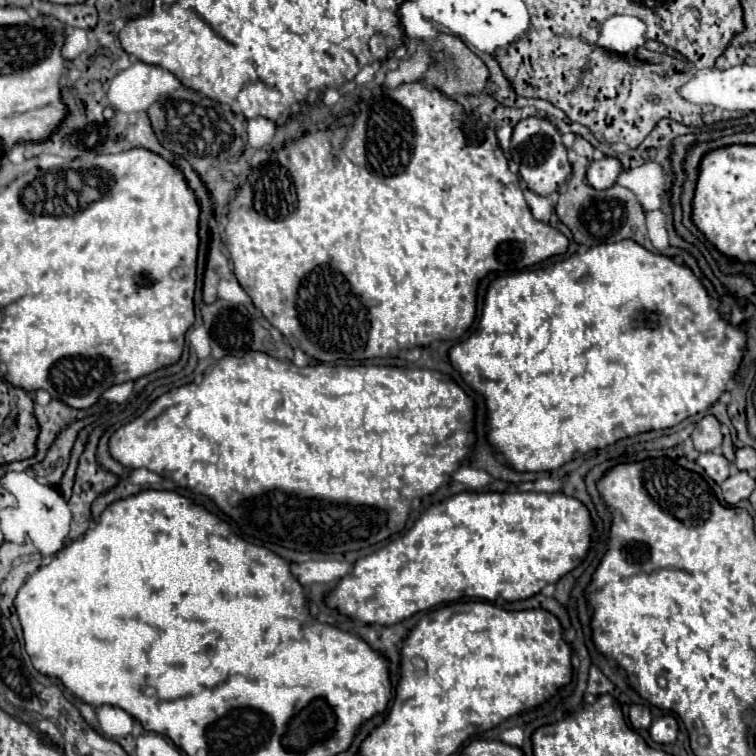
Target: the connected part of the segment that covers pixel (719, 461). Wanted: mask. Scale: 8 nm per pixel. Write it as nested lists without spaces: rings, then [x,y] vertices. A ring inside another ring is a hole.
[[[720,452],[700,454],[696,462],[706,470],[706,474],[708,474],[716,484],[722,484],[722,482],[728,478],[728,474],[730,474],[730,462],[728,462]]]

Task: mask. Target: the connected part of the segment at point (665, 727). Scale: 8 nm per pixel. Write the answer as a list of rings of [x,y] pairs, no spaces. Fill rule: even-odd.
[[[662,716],[662,718],[656,718],[650,726],[650,736],[654,742],[658,744],[670,744],[676,740],[678,736],[678,724],[672,716]]]

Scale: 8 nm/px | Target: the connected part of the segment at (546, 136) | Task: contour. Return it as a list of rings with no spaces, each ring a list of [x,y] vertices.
[[[526,118],[518,122],[512,134],[510,158],[518,164],[518,172],[526,182],[526,186],[540,196],[548,196],[556,192],[558,186],[564,184],[572,172],[572,166],[566,156],[566,148],[562,146],[560,140],[560,132],[546,118]]]

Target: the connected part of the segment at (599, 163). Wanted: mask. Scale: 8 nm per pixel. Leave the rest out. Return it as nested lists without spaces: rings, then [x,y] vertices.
[[[604,156],[602,160],[596,160],[588,166],[586,180],[592,188],[604,190],[604,188],[610,188],[616,182],[620,172],[622,172],[620,160],[614,158],[614,156]]]

